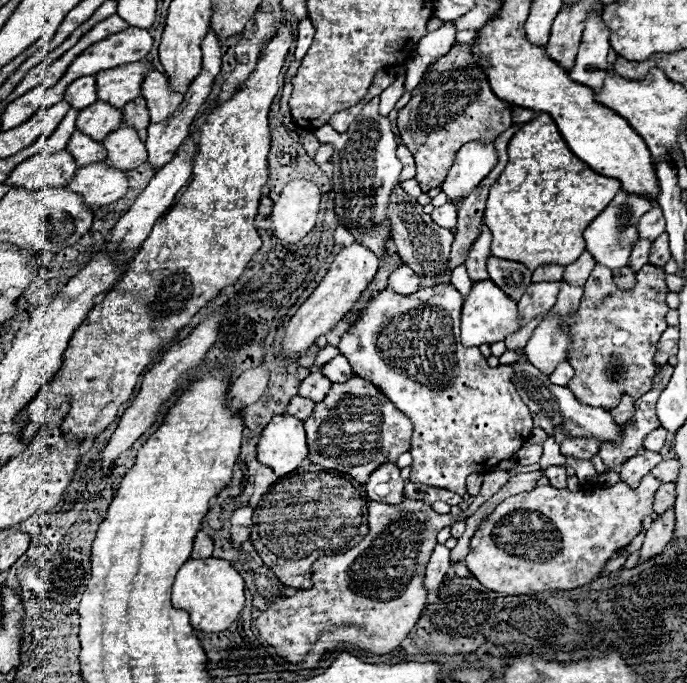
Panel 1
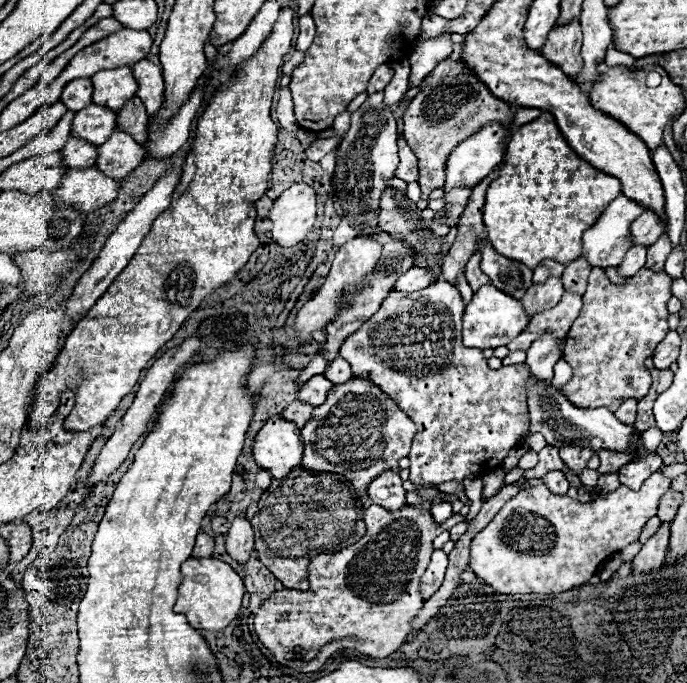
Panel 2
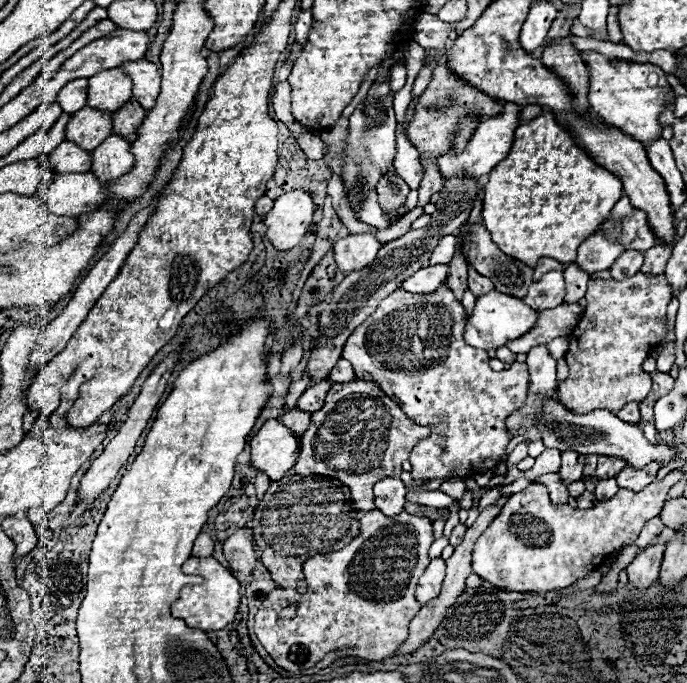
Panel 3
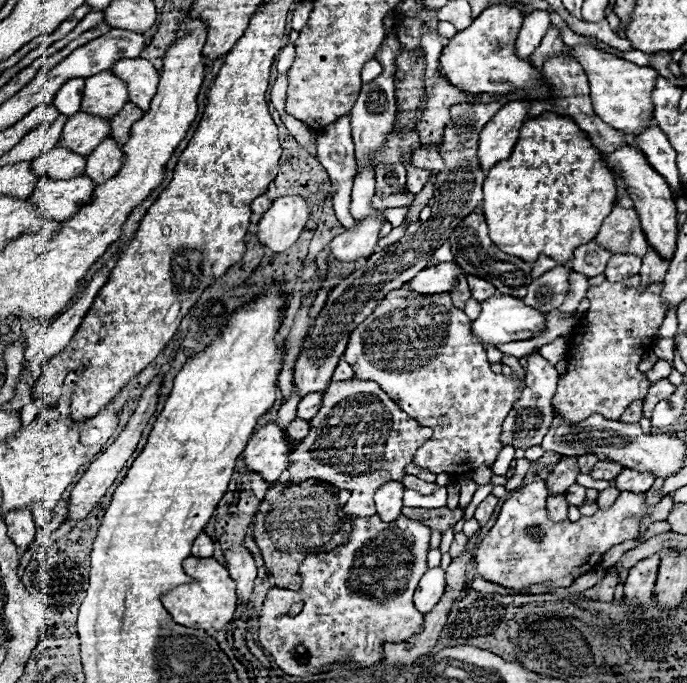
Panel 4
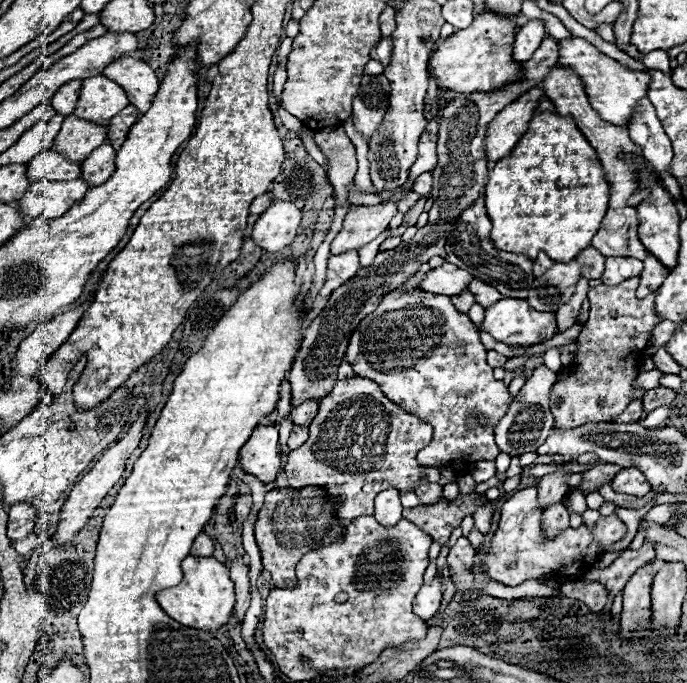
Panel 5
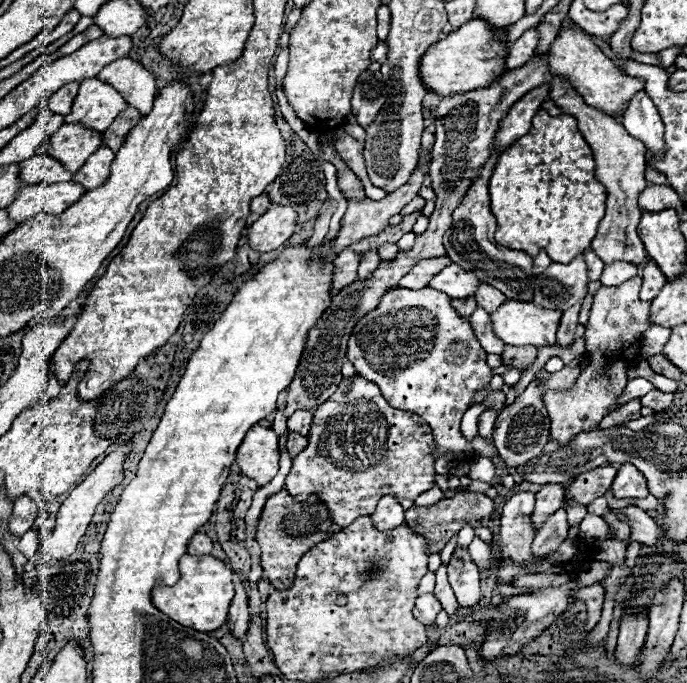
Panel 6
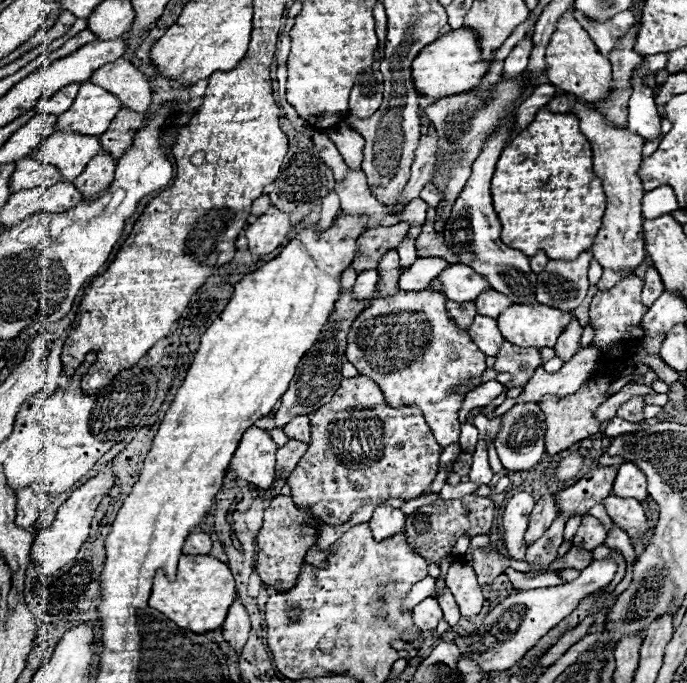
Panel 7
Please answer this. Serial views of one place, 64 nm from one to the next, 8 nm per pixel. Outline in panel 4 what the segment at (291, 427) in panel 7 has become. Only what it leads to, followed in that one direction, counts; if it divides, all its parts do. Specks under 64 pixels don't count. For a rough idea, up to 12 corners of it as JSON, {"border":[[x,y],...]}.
{"border":[[324,392],[300,400],[298,418],[310,420],[320,410]]}

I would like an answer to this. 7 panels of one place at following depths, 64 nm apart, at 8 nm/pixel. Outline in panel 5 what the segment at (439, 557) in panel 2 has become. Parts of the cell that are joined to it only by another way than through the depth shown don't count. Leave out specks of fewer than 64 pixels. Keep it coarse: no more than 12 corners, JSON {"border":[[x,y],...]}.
{"border":[[442,578],[422,584],[414,612],[422,620],[436,616],[442,600]]}

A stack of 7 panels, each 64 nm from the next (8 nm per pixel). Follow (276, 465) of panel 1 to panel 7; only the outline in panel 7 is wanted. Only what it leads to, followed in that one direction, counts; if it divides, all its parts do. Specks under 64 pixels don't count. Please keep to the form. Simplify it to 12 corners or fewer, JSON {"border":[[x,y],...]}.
{"border":[[248,428],[230,468],[238,478],[270,488],[276,442]]}

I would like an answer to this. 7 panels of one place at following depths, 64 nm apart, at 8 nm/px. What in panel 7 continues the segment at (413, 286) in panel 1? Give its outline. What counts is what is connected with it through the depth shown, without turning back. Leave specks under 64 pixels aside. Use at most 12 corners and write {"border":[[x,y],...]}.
{"border":[[450,264],[438,276],[448,300],[472,302],[490,288],[464,264]]}

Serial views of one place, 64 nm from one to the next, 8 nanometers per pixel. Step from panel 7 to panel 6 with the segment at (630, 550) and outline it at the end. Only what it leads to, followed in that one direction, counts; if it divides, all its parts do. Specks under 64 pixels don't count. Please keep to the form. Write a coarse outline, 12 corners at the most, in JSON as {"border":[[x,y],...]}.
{"border":[[614,512],[604,520],[616,528],[618,540],[626,540],[630,534],[630,526],[620,522]]}

